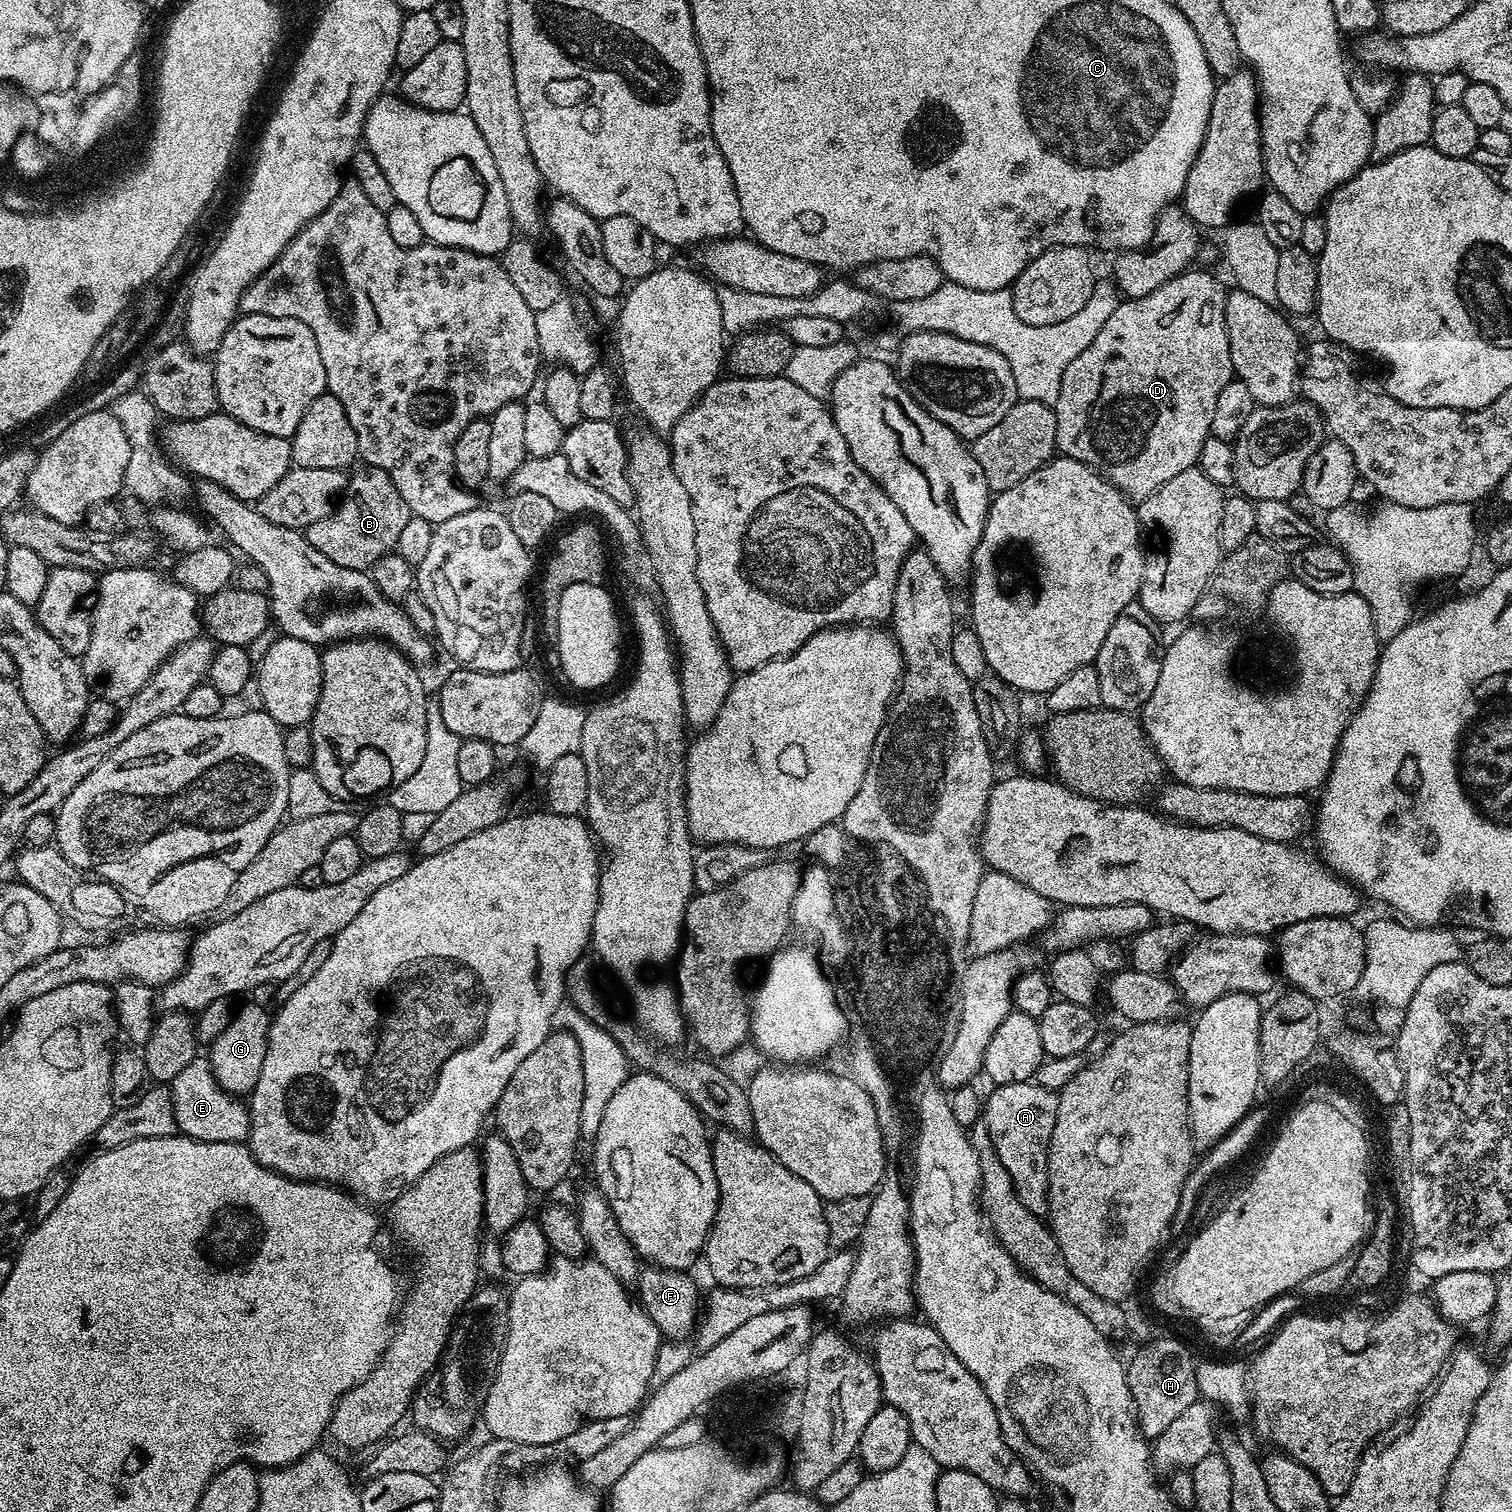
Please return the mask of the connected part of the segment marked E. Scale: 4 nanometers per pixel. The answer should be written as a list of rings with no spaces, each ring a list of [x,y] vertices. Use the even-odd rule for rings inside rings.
[[[197,1055],[192,1062],[187,1063],[178,1076],[170,1083],[172,1097],[174,1098],[174,1118],[178,1122],[178,1133],[188,1136],[191,1140],[198,1142],[234,1142],[235,1144],[245,1143],[250,1134],[249,1105],[244,1104],[239,1095],[230,1093],[222,1087],[214,1078],[212,1068],[203,1055]]]

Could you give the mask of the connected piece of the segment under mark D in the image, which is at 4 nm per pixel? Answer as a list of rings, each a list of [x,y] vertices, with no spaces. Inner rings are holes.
[[[1189,270],[1180,276],[1170,278],[1158,290],[1146,294],[1137,300],[1131,298],[1121,299],[1120,304],[1110,314],[1110,319],[1104,323],[1102,330],[1098,330],[1098,335],[1070,366],[1066,366],[1066,374],[1062,374],[1062,382],[1058,390],[1058,398],[1054,405],[1056,409],[1056,447],[1063,455],[1074,458],[1093,470],[1104,479],[1110,481],[1119,492],[1133,501],[1145,500],[1158,486],[1170,482],[1177,474],[1182,474],[1182,470],[1190,470],[1197,467],[1196,459],[1198,454],[1202,454],[1202,442],[1211,433],[1210,418],[1214,418],[1214,402],[1218,394],[1222,394],[1222,386],[1226,386],[1234,378],[1232,370],[1232,359],[1230,358],[1230,342],[1226,334],[1226,318],[1224,317],[1224,298],[1226,288],[1220,285],[1220,280],[1216,276],[1211,276],[1208,272],[1196,272]]]

